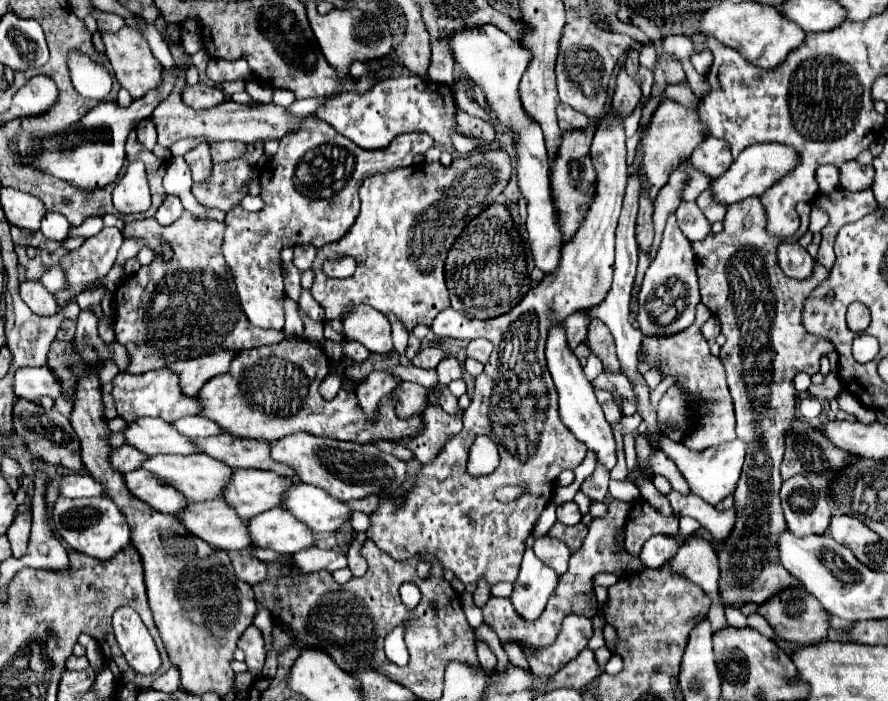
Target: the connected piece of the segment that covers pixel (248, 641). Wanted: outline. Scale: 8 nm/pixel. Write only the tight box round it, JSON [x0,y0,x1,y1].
[237,625,265,677]

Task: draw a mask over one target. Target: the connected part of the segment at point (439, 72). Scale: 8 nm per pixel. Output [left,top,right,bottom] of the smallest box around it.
[429,43,453,87]

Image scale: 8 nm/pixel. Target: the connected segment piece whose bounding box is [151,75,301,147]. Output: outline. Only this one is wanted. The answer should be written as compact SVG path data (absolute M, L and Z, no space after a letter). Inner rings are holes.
M185 75L179 79L177 87L173 89L173 95L169 95L167 101L159 103L151 115L151 121L153 121L157 135L159 135L157 143L163 147L171 147L175 141L189 139L189 137L205 137L209 143L229 141L229 139L243 141L243 143L253 143L253 141L261 141L261 139L263 141L281 139L285 133L295 131L301 121L301 119L289 117L283 107L275 107L271 103L267 103L267 105L263 105L263 103L239 105L239 103L233 103L231 99L227 99L215 107L197 111L197 109L191 109L181 103L181 89L183 87L185 87Z

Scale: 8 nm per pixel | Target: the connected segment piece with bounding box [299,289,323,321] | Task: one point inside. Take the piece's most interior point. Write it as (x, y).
(312, 309)

